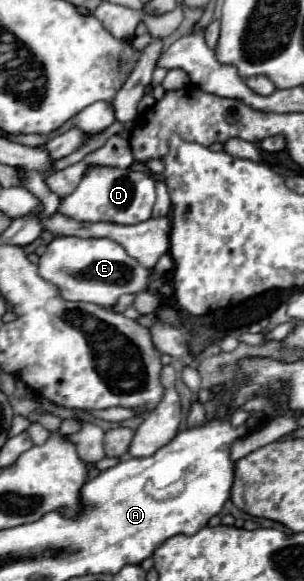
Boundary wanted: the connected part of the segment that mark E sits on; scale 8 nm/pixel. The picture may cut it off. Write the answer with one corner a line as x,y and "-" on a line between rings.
54,238
48,246
46,246
46,252
42,256
44,260
38,262
38,272
44,280
56,284
60,288
60,294
62,298
66,300
80,300
80,302
92,302
92,304
98,304
98,306
114,306
118,302
118,298
122,294
132,294
134,296
134,308
140,312
140,314
150,314
158,308
158,298
152,296
148,292
148,278
150,278
150,272
148,268
144,268
136,258
128,256
126,250
110,240
110,238
90,238
90,240
84,240
84,238

